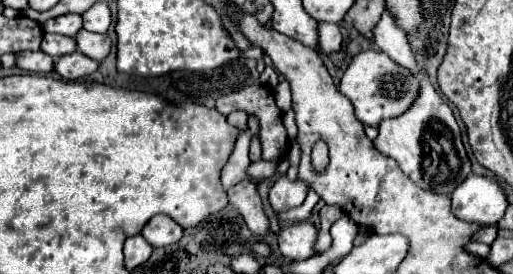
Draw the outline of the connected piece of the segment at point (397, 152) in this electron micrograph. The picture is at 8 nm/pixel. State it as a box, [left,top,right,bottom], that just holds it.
[373,77,471,195]

